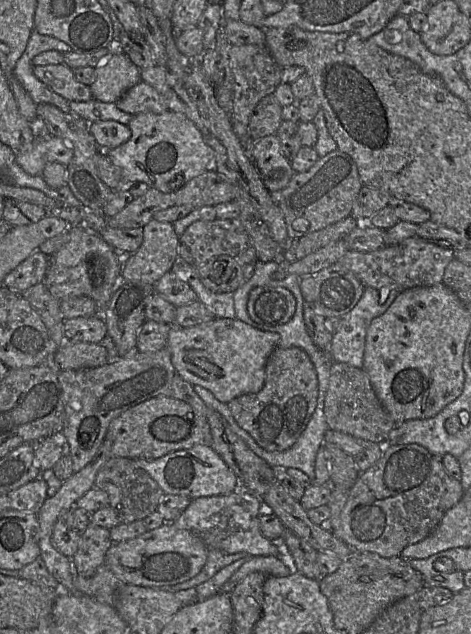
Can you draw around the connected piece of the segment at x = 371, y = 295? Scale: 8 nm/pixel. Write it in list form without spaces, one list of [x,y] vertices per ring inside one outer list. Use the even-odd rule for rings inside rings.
[[[364,287],[363,294],[354,308],[338,319],[337,326],[332,333],[329,352],[332,361],[362,369],[367,328],[374,318],[382,315],[389,308],[397,294],[398,291],[388,287],[383,287],[380,290]]]

